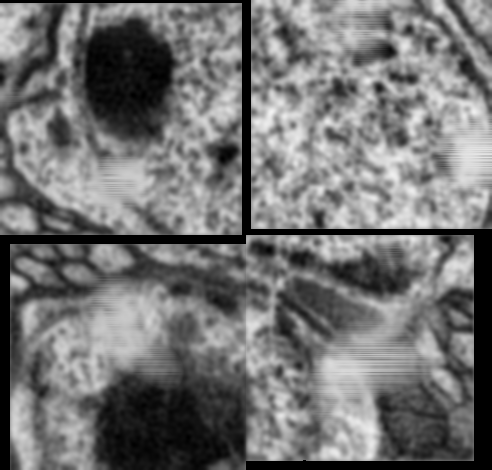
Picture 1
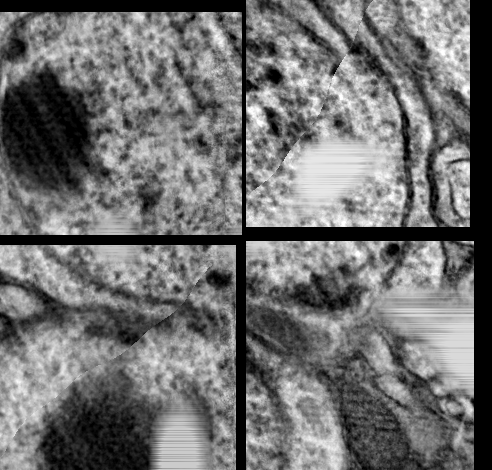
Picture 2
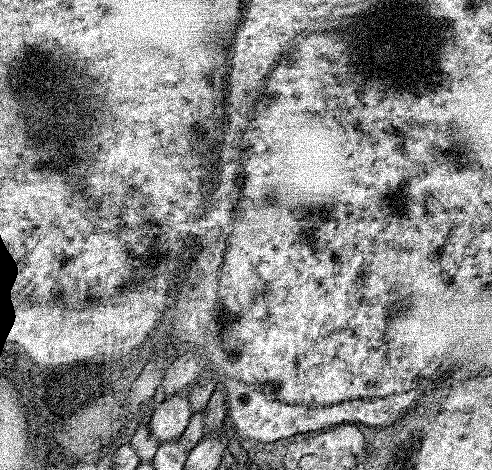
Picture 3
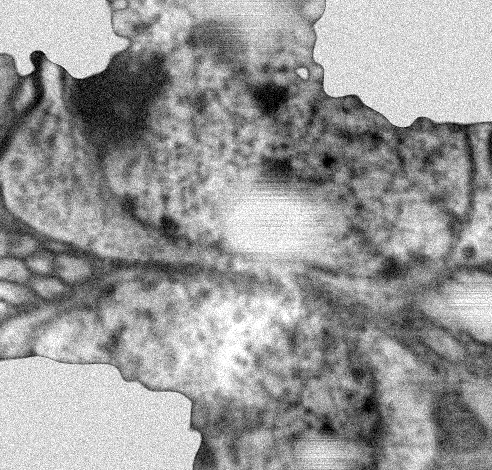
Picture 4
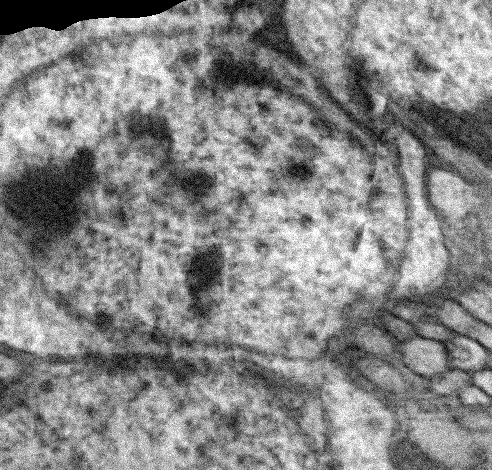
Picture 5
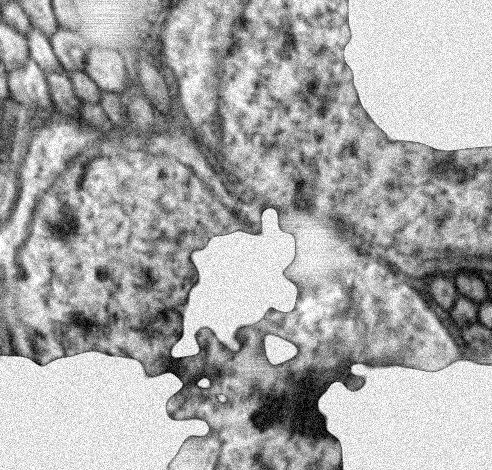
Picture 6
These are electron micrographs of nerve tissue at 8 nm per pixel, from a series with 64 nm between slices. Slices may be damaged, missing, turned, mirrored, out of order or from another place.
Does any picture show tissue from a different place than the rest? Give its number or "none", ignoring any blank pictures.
none

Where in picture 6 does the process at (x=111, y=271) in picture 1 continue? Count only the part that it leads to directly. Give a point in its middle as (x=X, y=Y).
(x=444, y=293)

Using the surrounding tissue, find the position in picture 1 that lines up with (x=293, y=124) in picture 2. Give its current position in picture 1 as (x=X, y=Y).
(x=402, y=100)

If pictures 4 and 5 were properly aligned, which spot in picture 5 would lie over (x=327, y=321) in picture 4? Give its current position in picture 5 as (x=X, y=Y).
(x=267, y=406)

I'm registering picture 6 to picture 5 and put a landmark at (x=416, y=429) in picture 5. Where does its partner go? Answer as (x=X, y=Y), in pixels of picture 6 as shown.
(x=151, y=8)

